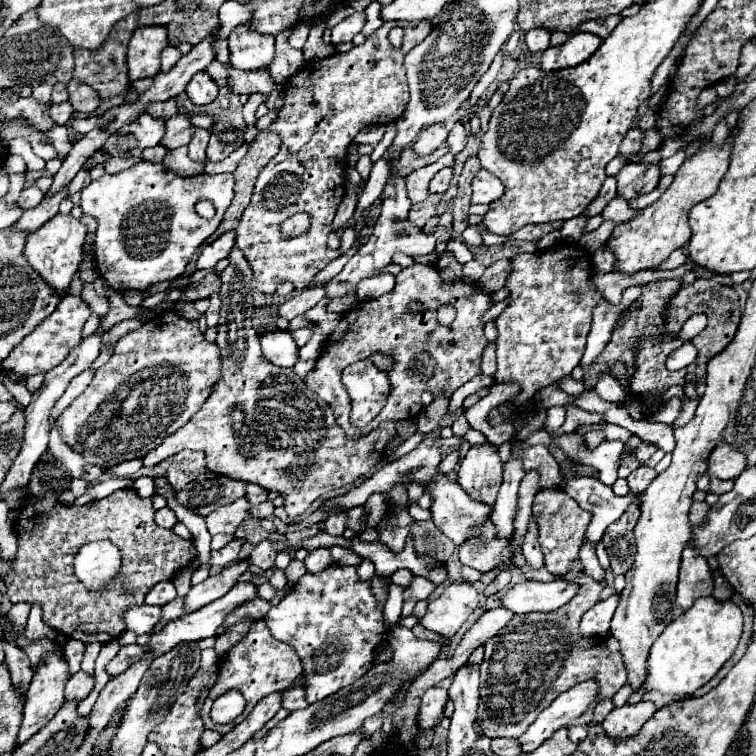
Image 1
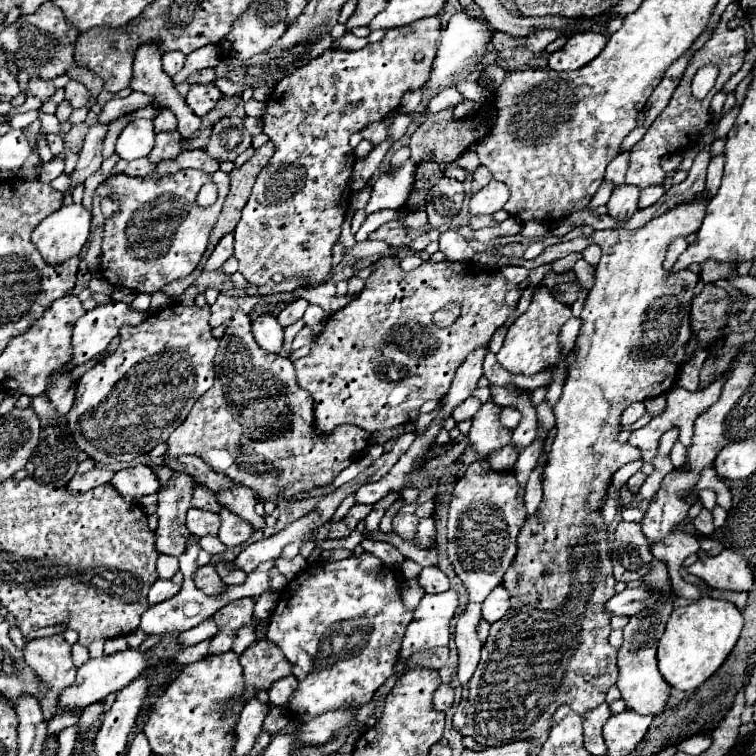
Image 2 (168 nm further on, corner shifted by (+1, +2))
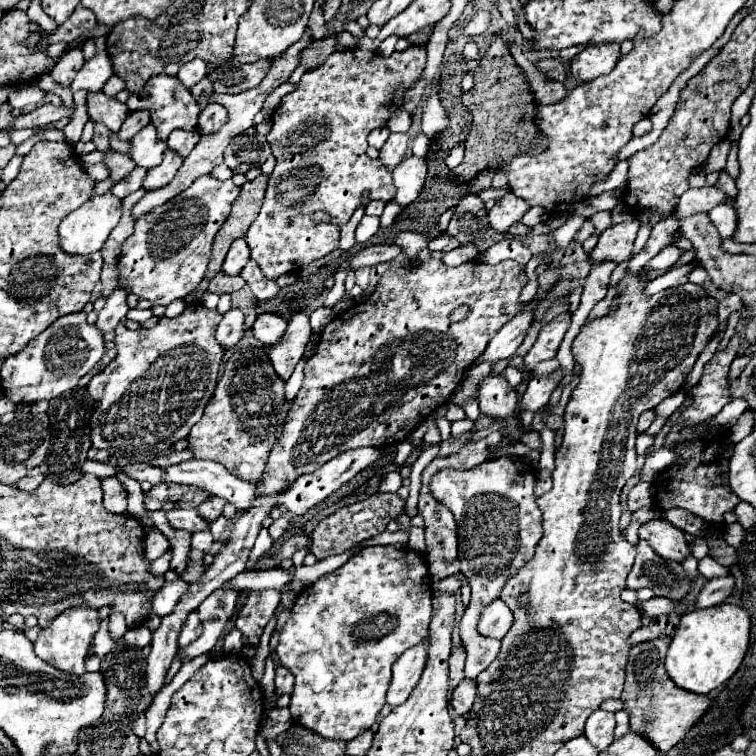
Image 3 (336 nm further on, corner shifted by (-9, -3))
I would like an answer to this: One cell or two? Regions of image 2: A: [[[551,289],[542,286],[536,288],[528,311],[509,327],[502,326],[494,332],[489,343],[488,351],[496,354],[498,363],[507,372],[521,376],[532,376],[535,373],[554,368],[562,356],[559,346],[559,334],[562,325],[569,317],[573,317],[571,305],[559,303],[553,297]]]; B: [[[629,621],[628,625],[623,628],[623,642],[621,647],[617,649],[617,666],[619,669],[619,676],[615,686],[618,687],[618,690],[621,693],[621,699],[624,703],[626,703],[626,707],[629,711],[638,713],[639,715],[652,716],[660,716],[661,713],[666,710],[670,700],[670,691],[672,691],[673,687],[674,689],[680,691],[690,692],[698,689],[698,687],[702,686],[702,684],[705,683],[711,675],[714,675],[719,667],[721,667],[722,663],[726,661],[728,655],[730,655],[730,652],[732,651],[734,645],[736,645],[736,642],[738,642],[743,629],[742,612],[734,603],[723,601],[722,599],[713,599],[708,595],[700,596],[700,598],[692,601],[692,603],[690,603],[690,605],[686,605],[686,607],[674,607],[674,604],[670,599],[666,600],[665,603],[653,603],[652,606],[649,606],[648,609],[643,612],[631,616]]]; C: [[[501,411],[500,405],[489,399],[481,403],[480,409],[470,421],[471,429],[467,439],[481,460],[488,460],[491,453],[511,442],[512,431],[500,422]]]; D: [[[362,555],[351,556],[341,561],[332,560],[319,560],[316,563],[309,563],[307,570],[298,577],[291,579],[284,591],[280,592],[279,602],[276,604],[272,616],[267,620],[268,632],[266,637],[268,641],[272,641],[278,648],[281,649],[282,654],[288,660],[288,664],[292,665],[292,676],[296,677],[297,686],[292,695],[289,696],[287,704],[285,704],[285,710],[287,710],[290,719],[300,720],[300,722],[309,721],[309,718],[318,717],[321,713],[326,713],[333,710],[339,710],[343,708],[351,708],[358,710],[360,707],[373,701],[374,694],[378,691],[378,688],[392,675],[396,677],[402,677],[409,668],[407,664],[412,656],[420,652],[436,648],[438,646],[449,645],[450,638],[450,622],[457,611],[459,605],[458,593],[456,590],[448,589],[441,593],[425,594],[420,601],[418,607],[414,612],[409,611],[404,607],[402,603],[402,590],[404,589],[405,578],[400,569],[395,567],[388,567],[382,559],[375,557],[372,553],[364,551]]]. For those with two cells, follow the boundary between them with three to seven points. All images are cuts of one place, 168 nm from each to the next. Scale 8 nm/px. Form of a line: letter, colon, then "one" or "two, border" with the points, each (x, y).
A: two, border (509, 327), (503, 341), (496, 355)
B: two, border (674, 607), (656, 646), (656, 666), (661, 676), (672, 687)
C: one
D: two, border (413, 612), (401, 639), (400, 650), (392, 668), (393, 672)

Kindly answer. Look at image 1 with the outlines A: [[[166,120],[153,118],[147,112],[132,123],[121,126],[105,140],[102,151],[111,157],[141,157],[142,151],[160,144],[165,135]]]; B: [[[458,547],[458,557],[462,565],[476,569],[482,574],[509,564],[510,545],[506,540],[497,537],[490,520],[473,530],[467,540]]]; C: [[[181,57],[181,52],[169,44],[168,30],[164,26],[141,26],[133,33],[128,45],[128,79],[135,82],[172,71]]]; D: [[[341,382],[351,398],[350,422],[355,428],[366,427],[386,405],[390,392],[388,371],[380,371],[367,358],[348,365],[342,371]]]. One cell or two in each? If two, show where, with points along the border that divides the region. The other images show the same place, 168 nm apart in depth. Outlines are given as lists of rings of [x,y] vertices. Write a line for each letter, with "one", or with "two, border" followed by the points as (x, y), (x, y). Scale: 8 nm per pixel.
A: one
B: one
C: two, border (169, 44), (159, 54), (160, 71)
D: one

